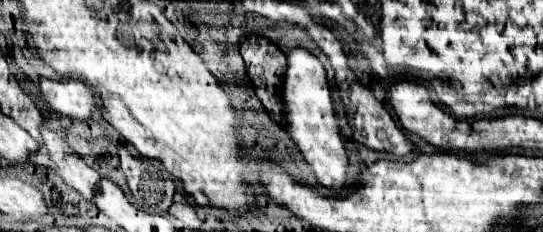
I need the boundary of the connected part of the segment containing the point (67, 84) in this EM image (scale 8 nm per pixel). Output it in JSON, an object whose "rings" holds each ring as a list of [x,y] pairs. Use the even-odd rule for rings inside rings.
{"rings":[[[42,78],[40,93],[55,112],[72,119],[87,121],[92,116],[92,106],[97,105],[93,90],[83,82]]]}

